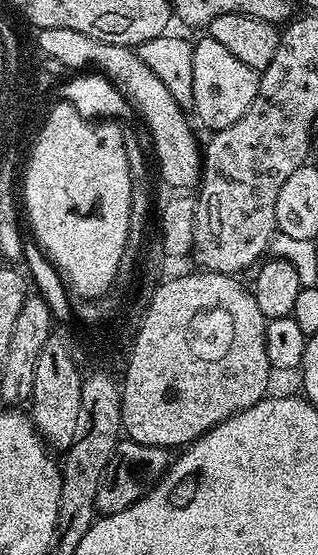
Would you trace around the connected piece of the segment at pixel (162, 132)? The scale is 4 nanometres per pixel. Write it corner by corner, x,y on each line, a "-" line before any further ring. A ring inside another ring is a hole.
43,27
37,34
39,52
43,56
59,60
65,65
67,72
82,73
89,69
99,75
105,75
114,83
136,115
138,111
139,117
146,122
150,139
154,142
154,151
158,154
162,179
168,186
193,188
201,180
204,151
200,143
198,147
198,139
190,128
191,116
179,105
176,97
172,97
161,74
157,70
154,72
141,59
143,56
135,48
108,41
96,41
96,37
88,37
88,33
76,33
76,29

